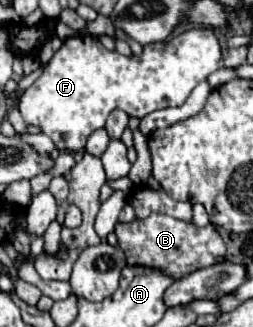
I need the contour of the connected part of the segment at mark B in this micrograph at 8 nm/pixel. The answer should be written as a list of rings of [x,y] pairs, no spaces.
[[[159,212],[149,214],[143,220],[135,218],[133,222],[117,222],[115,234],[117,234],[117,246],[127,256],[127,264],[155,268],[173,278],[183,278],[195,270],[213,266],[225,260],[227,256],[227,246],[213,224],[199,228],[191,222],[177,220],[173,216]]]

